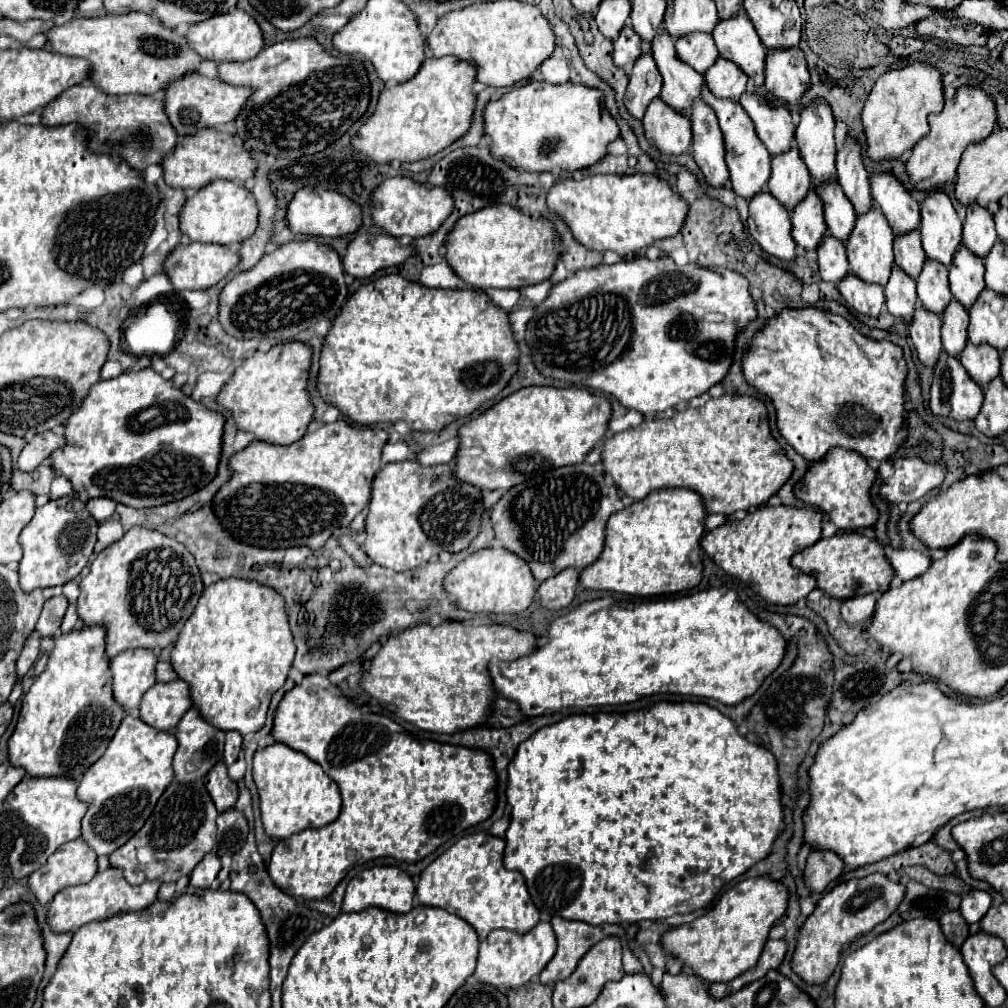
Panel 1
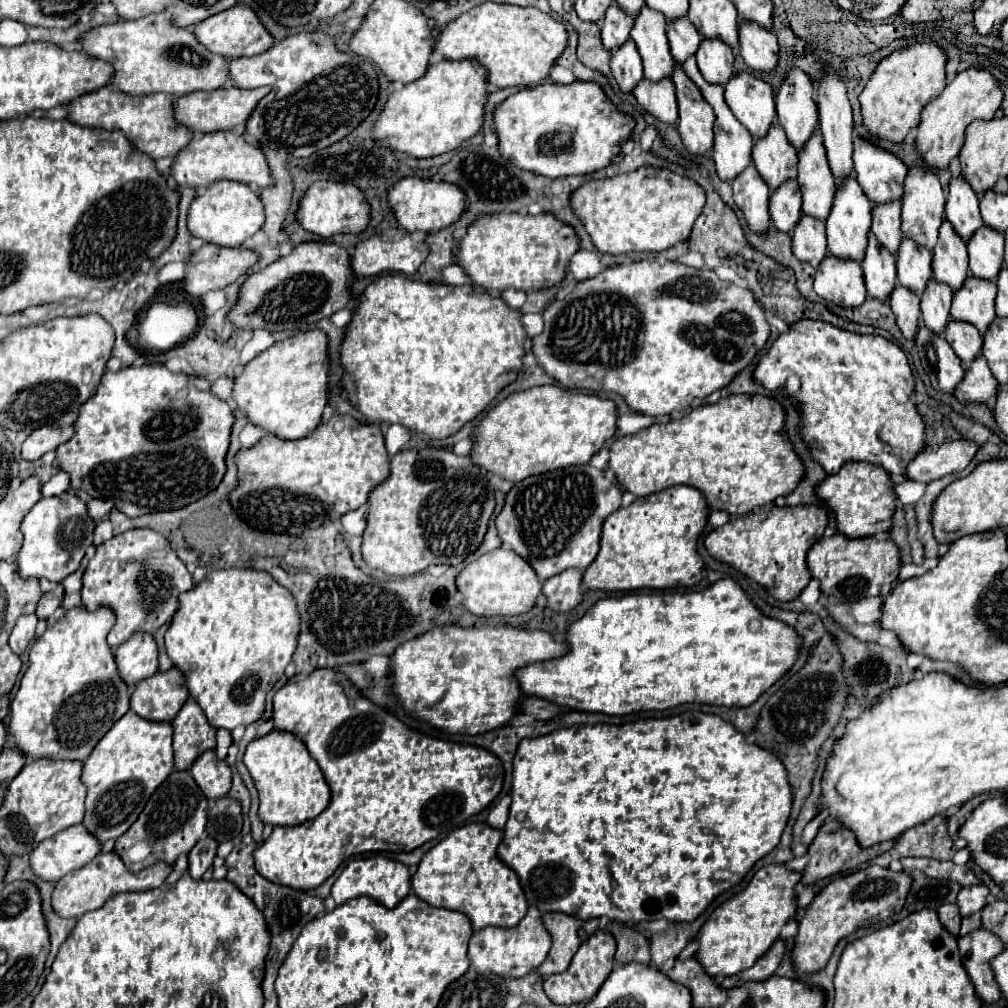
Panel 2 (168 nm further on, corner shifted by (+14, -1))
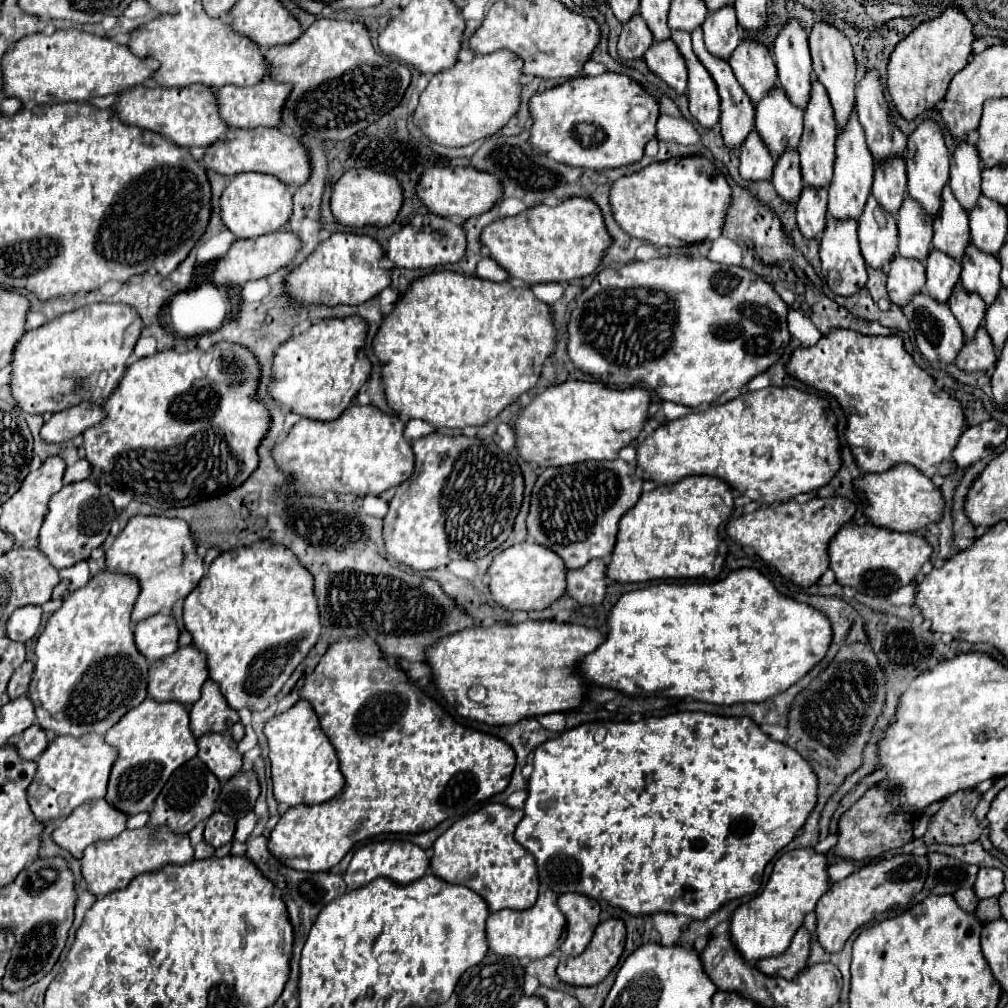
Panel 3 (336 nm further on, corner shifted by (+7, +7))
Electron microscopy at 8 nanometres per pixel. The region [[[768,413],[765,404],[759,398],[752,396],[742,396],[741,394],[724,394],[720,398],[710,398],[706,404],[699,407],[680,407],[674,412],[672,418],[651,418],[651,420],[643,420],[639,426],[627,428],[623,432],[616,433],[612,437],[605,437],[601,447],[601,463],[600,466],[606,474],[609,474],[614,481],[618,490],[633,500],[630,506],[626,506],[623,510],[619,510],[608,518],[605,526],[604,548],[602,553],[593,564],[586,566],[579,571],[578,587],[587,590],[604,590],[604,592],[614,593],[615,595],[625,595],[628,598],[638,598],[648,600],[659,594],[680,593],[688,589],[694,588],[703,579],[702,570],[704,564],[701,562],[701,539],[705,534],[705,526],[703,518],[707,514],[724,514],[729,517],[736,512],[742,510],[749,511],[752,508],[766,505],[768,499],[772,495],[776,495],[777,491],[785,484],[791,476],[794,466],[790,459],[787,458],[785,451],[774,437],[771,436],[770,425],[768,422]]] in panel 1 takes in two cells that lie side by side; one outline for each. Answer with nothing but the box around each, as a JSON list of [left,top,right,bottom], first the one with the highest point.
[[600,393,794,517],[578,488,707,600]]

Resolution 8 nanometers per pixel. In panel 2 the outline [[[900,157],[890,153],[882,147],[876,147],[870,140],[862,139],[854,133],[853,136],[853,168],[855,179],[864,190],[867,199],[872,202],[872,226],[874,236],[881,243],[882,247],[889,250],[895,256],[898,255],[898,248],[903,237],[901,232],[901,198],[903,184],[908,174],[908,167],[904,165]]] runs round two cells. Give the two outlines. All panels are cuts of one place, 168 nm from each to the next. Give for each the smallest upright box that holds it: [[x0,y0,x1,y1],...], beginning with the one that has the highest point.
[[853,133,908,204],[872,199,903,256]]

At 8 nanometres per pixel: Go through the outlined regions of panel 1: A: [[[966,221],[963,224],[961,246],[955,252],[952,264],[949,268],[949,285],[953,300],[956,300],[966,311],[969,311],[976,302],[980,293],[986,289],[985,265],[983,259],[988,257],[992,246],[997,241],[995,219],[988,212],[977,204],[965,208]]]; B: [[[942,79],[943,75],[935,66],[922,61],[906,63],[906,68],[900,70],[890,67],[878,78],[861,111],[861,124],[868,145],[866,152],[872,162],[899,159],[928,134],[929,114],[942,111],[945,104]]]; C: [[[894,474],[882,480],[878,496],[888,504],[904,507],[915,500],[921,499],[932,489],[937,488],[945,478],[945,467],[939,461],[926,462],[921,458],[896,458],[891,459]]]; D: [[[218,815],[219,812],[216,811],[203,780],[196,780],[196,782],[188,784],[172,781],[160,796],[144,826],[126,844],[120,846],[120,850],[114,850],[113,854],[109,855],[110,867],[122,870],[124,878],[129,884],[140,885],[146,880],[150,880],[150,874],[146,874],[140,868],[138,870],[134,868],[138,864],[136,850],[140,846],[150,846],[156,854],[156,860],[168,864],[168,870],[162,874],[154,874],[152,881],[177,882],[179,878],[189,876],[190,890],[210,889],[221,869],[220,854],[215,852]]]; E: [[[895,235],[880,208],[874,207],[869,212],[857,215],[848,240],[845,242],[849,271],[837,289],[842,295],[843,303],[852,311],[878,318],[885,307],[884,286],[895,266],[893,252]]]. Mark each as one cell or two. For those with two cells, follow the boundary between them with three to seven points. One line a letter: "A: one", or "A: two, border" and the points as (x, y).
A: two, border (961, 246), (963, 245), (982, 259)
B: one
C: one
D: two, border (214, 852), (208, 853), (189, 875)
E: two, border (850, 273), (853, 273), (867, 283), (875, 283), (883, 287)

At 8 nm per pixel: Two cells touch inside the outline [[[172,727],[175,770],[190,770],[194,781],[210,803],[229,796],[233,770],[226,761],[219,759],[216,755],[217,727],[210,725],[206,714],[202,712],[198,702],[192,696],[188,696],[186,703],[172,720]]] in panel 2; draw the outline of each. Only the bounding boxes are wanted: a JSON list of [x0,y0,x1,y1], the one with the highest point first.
[[172,696,217,770],[189,750,233,803]]

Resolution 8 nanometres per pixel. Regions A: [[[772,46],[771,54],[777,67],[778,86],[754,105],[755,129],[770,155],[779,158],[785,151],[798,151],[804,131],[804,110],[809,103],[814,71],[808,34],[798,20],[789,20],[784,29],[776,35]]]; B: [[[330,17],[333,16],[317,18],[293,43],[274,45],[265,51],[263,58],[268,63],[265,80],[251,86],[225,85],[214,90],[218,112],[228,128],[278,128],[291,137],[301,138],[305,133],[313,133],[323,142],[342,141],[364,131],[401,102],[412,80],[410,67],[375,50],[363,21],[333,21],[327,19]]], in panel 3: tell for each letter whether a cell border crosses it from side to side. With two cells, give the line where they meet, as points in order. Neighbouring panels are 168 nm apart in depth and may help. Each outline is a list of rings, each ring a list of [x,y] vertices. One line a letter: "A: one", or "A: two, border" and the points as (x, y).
A: two, border (779, 85), (786, 98), (793, 105), (803, 110)
B: two, border (267, 78), (286, 81), (290, 86), (280, 108), (278, 127)

